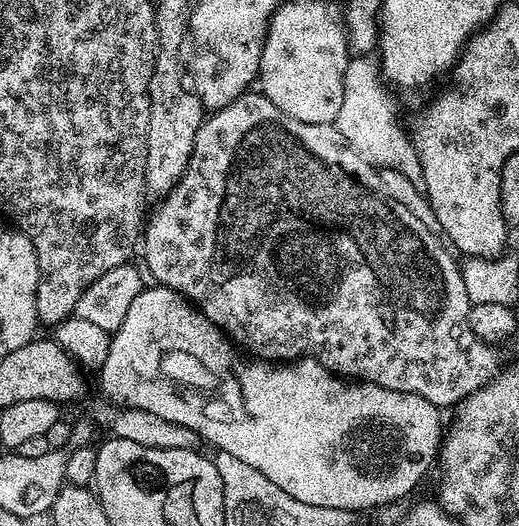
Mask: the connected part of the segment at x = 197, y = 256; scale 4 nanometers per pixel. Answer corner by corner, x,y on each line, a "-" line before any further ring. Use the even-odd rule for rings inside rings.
250,91
246,93
245,96
239,98
238,101
233,101
232,104
227,107
210,112
208,116
206,116
205,120
201,122
199,131
195,135
195,147
191,151
191,159
187,163
185,174
183,174
181,180
177,182
176,187
172,189
165,198
163,198
163,203
158,204
161,206
159,206
153,214
150,212
147,220
144,222
143,245
145,241
146,265
144,265
144,268
147,270
147,273
147,268
149,268
150,275
154,277
152,280
156,282
156,284
164,285
166,289
174,289
175,292
182,293
187,300
193,302
193,304
200,309
203,316
207,319
211,319
211,323
215,323
219,326
226,337
236,342
242,350
250,349
250,351
253,352
250,354
252,354
254,358
263,361
288,363
290,361
298,360
299,355
308,355
323,367
327,367
331,372
346,379
370,381
372,385
387,387
391,391
407,391
408,393
414,393
423,399
427,399
427,403
431,403
438,407
446,407
445,405
456,407
462,400
464,400
465,397
471,395
473,392
479,391
480,388
483,388
485,384
492,381
494,377
502,372
503,363
501,363
501,357
495,350
493,350
496,348
494,348
490,342
482,341
480,337
475,335
475,331
470,327
468,320
461,319
461,321
457,321
457,312
461,312
461,315
468,314
471,305
468,300
463,299
462,294
459,292
459,265
458,262
453,262
454,254
446,248
443,244
442,238
438,236
436,232
425,227
423,223
419,223
419,220
415,219
415,216
411,215
410,211
407,211
407,209
403,207
402,203
397,203
393,199
386,197
383,192
378,191
376,188
373,190
371,186
364,185
359,178
352,177
352,175
349,174
368,174
370,169
369,165
365,163
363,159
355,153
355,151
349,148
334,124
320,125
319,123
303,123
299,119
295,119
291,115
287,115
283,111
279,111
279,107
275,107
275,103
271,103
271,99
267,99
264,93
260,91

